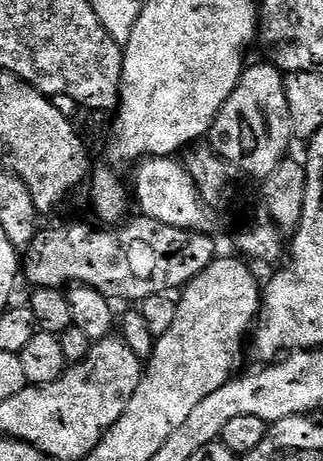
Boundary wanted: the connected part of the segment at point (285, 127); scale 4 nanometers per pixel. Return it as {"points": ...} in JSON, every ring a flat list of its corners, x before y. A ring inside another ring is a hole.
{"points":[[260,60,254,64,246,65,241,72,241,79,231,92,231,96,223,104,221,111,217,113,217,119,209,129,207,142,211,149,225,161,229,161,239,168,245,176,264,180,268,174,275,172,279,164,285,161,290,153,289,142,294,141,291,128,291,112,287,112,287,96,285,95,285,74,278,66,274,66,268,60]]}

